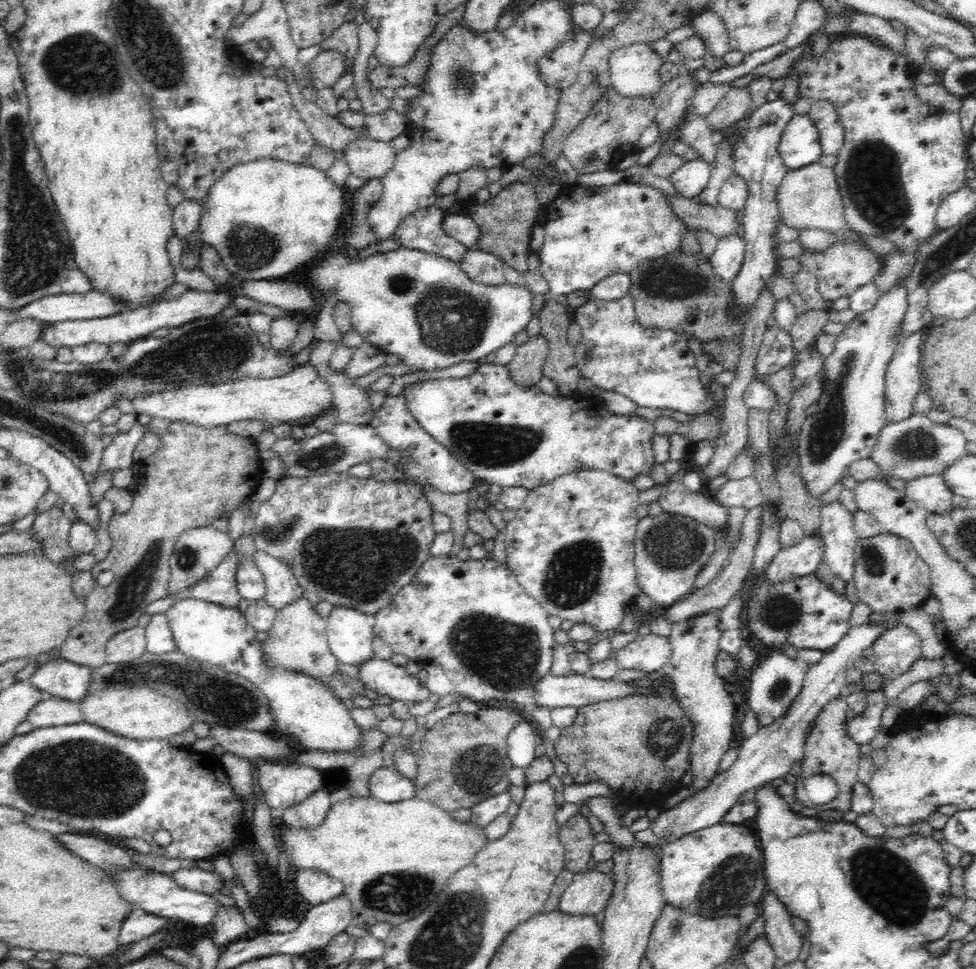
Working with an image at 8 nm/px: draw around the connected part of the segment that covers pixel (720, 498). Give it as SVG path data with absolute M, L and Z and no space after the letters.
M752 476L740 480L730 480L709 495L722 506L743 506L747 510L763 504L763 494L759 482Z

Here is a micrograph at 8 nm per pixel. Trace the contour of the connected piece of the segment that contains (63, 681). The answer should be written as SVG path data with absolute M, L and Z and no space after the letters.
M58 659L40 664L29 683L58 699L80 701L87 694L94 668Z

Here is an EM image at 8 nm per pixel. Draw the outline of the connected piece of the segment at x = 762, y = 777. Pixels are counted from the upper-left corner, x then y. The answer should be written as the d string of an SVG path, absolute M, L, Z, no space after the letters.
M862 624L852 626L844 638L806 671L803 689L791 702L784 716L778 717L770 726L762 726L756 734L744 739L737 760L726 770L718 773L702 792L694 796L681 797L677 801L662 802L658 818L650 824L652 836L658 838L662 845L678 840L682 836L711 828L722 821L725 814L738 804L738 798L748 790L758 789L767 783L784 777L791 772L792 766L801 762L804 755L804 744L807 739L807 729L818 713L830 700L840 696L846 685L847 668L862 657L862 651L870 648L874 641L888 628L883 624Z

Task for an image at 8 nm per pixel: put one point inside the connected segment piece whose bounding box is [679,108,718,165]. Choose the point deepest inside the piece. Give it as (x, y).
(695, 133)

